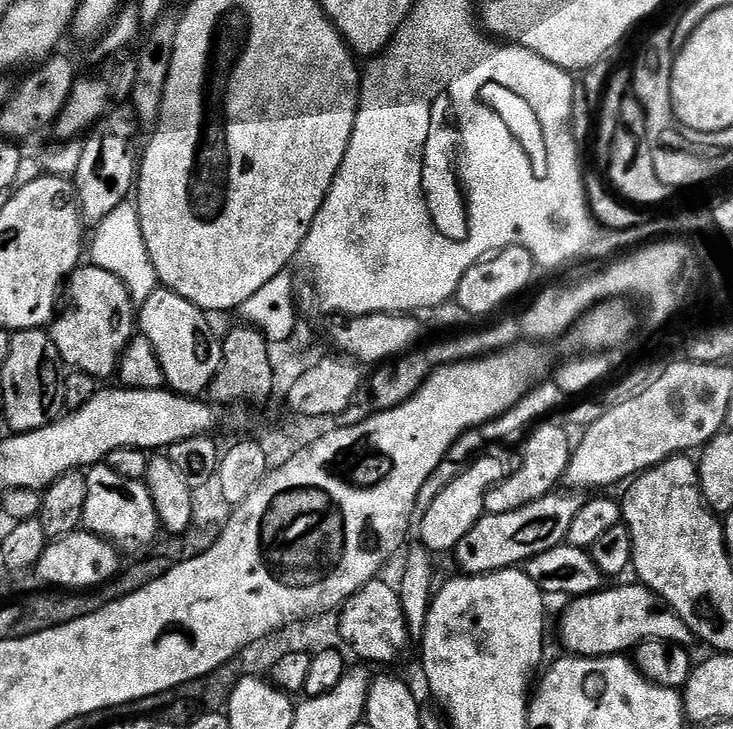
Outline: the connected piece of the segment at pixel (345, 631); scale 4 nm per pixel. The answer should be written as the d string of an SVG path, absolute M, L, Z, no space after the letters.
M383 579L371 580L362 586L360 592L353 594L339 609L340 636L352 647L352 652L361 661L369 665L392 664L404 656L404 651L410 645L406 618L402 614L400 593L395 587L383 584Z

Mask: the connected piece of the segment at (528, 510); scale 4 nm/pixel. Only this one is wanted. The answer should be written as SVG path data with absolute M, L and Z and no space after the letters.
M553 494L538 498L538 502L530 502L510 514L485 514L458 542L454 549L459 571L466 576L485 576L491 572L501 572L503 568L524 566L536 555L551 548L563 545L568 538L570 522L574 522L574 514L578 514L582 503L576 494Z

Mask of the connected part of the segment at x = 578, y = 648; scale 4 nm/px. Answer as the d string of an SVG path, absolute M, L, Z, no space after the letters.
M639 582L624 584L621 588L612 588L592 592L587 596L577 596L564 612L560 620L560 640L568 647L567 651L574 656L615 656L617 654L631 653L642 642L647 640L663 640L669 644L693 643L692 631L678 618L678 614L669 608L668 603L661 596L651 592Z

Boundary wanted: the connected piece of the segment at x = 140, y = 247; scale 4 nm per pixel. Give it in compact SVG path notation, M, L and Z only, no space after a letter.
M125 202L114 210L114 214L106 214L102 222L95 225L96 237L90 240L90 260L102 270L110 270L114 278L118 278L128 287L133 305L139 306L154 294L158 287L154 262L146 250L146 238L142 238L142 222L140 209L135 203Z

